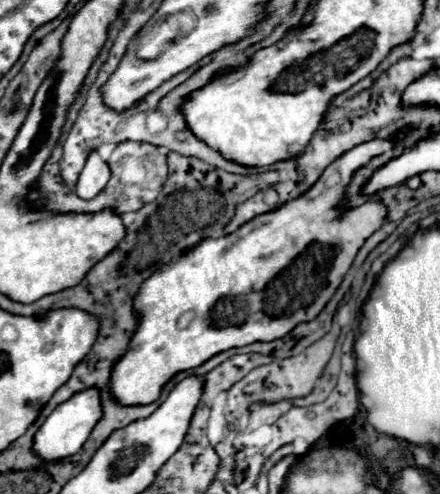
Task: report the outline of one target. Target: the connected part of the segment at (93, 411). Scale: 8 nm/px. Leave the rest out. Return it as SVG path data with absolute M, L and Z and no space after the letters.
M86 389L86 391L72 395L68 401L60 403L50 413L50 417L38 427L38 431L34 435L32 453L46 463L60 461L60 457L70 457L72 453L78 453L100 417L102 417L102 407L100 407L98 389Z

